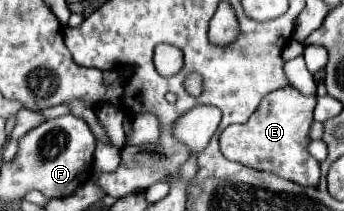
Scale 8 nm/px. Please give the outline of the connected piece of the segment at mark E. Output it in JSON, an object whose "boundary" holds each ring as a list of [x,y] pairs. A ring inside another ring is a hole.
{"boundary":[[[285,86],[267,94],[265,100],[261,100],[257,112],[245,124],[233,124],[221,132],[219,144],[223,156],[243,166],[273,172],[275,176],[293,180],[301,186],[317,184],[319,162],[305,148],[309,142],[315,102],[317,96],[301,94],[295,86]]]}

